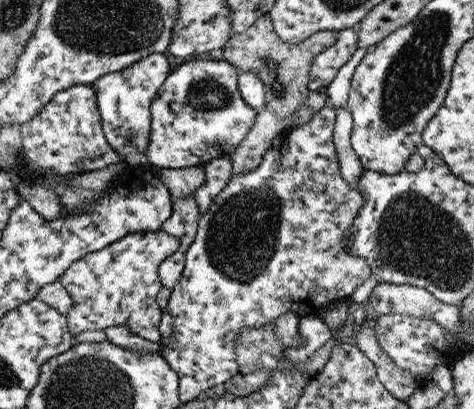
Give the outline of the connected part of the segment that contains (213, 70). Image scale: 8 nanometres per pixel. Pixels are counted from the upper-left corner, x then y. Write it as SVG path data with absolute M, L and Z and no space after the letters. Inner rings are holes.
M189 59L166 77L150 106L150 143L146 147L150 165L176 169L198 167L236 150L259 114L240 95L239 73L224 59ZM170 102L182 106L179 116L170 110Z

